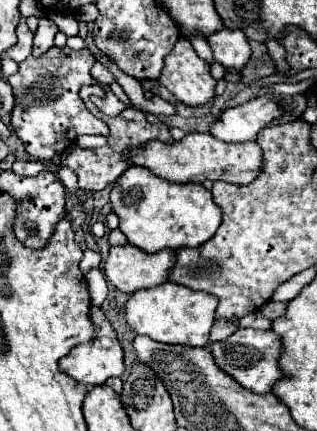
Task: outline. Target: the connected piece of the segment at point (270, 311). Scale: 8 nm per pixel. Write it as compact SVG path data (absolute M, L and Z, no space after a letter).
M266 302L266 304L260 308L260 312L262 312L268 320L274 320L274 318L278 318L278 316L284 314L284 308L286 308L286 304L282 304L282 302Z

